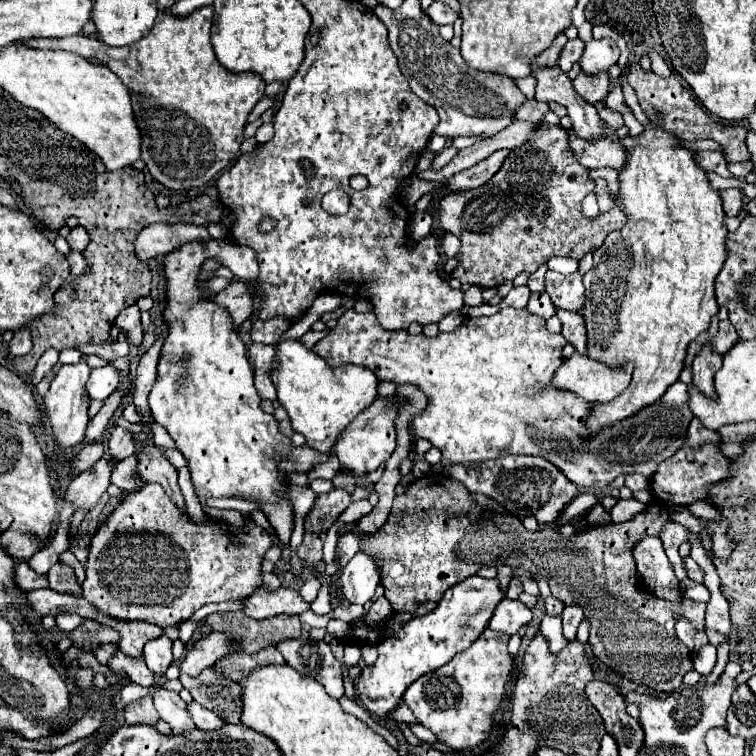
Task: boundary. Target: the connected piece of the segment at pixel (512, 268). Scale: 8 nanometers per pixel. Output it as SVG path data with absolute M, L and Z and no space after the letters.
M560 126L538 128L534 140L522 148L512 150L512 158L506 158L502 168L486 182L482 188L452 192L440 202L440 228L456 234L462 240L460 264L454 276L462 284L472 284L480 288L500 286L504 280L514 280L520 272L536 272L538 266L546 264L550 256L570 256L580 260L586 252L594 252L602 246L604 238L622 228L628 220L626 212L616 204L618 194L612 196L614 208L610 212L600 212L594 218L582 214L582 200L594 192L594 180L588 176L588 168L582 168L574 152L570 150L570 134Z

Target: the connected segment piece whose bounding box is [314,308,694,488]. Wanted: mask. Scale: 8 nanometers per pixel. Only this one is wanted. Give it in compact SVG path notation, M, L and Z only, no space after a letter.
M502 308L494 316L464 318L452 332L438 332L434 338L428 338L426 334L412 336L406 330L384 330L374 314L348 310L338 318L336 328L332 328L330 334L314 346L314 352L330 366L358 364L374 370L378 380L388 380L396 386L418 386L426 394L428 406L424 412L414 416L410 432L416 438L424 438L432 446L440 448L442 459L433 466L435 472L443 473L446 462L486 462L502 454L534 454L556 464L578 488L606 488L620 474L642 474L646 478L654 476L658 464L682 448L688 424L694 418L690 408L686 408L686 384L678 380L666 390L658 404L652 404L650 408L638 412L638 416L604 428L598 436L590 438L590 432L586 432L584 426L590 402L578 400L578 396L550 386L550 378L562 364L564 344L564 336L550 334L546 330L546 320L542 316L534 316L524 308Z

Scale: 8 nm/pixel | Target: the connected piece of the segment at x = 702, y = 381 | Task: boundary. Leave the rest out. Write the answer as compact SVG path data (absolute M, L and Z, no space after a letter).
M704 344L702 350L694 356L694 362L692 362L694 378L692 378L692 382L706 396L714 396L712 378L714 378L714 372L718 372L720 366L722 366L722 354L714 352L714 348L710 348L710 344Z

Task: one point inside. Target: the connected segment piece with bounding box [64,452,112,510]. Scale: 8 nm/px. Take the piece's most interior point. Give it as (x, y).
(85, 490)

